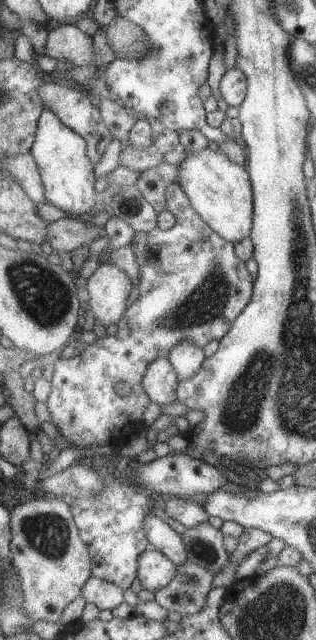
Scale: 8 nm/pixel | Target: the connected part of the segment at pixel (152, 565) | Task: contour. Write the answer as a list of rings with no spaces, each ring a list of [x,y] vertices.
[[[159,549],[148,550],[139,561],[139,580],[154,594],[168,587],[178,572],[179,567]]]

